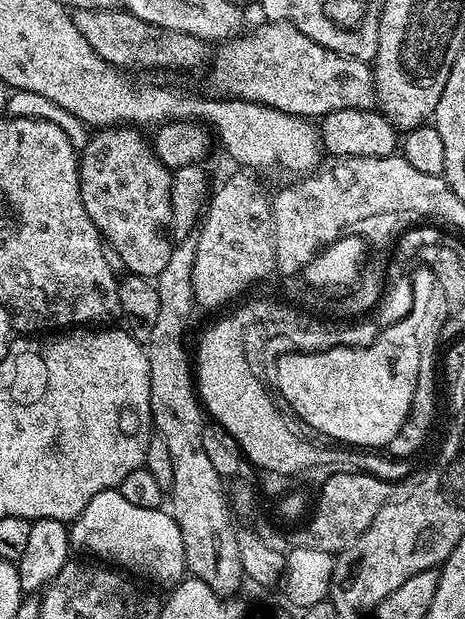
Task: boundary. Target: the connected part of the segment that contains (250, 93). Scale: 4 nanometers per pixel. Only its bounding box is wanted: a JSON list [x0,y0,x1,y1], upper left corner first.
[213,20,376,118]

